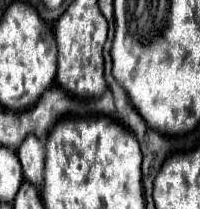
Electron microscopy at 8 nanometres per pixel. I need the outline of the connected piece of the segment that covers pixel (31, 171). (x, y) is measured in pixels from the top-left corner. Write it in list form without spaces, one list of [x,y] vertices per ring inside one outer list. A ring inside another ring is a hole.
[[[34,136],[26,138],[24,144],[18,148],[18,158],[22,164],[24,180],[40,186],[44,178],[44,142]]]

